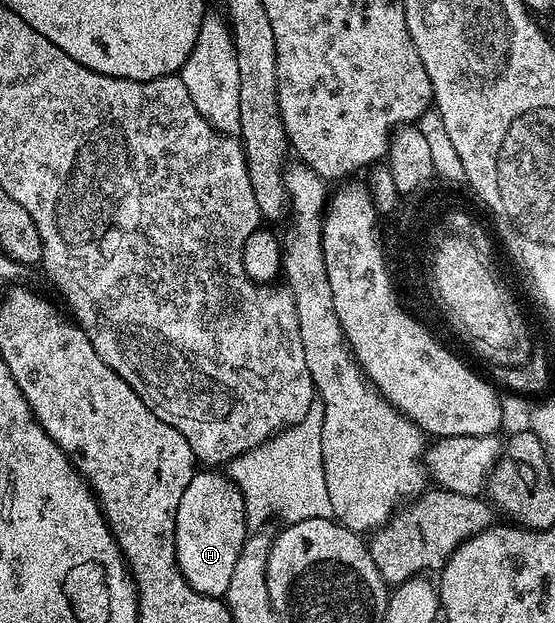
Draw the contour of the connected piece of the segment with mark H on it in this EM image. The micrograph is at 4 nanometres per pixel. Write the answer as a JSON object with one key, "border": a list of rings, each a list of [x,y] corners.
{"border":[[[196,470],[193,481],[185,485],[181,505],[177,505],[175,544],[177,565],[185,581],[189,581],[197,593],[223,597],[229,589],[229,580],[237,566],[237,557],[241,557],[249,528],[241,489],[237,489],[230,474],[223,472],[222,475],[219,471],[222,470]]]}

